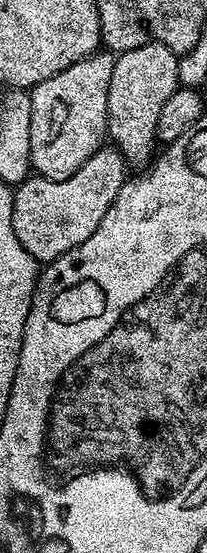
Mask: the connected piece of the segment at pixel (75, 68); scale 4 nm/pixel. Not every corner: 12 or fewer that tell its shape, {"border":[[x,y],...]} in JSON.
{"border":[[114,53],[30,91],[38,177],[69,180],[108,137]]}

